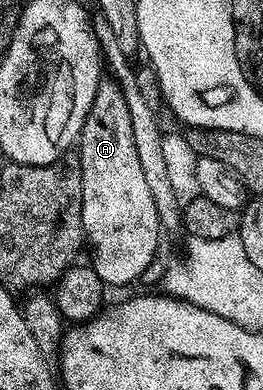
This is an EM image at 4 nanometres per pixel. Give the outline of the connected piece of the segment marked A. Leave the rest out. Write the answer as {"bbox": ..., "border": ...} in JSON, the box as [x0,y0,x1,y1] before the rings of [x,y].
{"bbox":[78,77,162,286],"border":[[[110,77],[98,82],[96,98],[78,140],[79,147],[81,221],[85,240],[95,249],[94,270],[105,286],[128,285],[153,263],[162,228],[140,167],[126,99],[117,82]]]}

